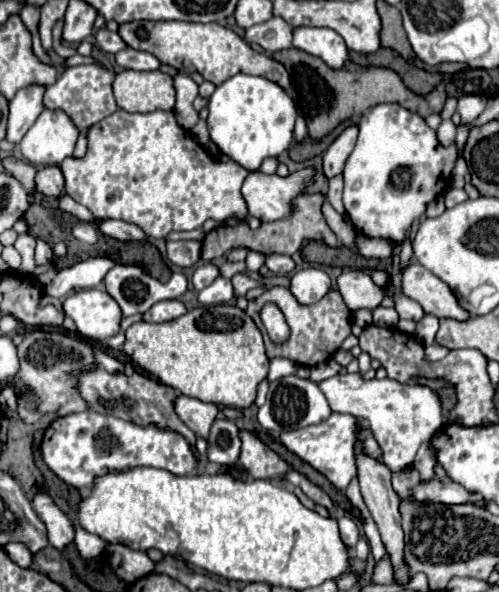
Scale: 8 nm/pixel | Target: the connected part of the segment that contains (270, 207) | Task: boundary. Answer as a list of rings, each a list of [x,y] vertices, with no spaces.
[[[312,166],[288,176],[252,172],[242,186],[242,196],[248,204],[250,216],[256,216],[260,222],[288,218],[292,214],[292,200],[314,182],[314,176],[316,170]]]

